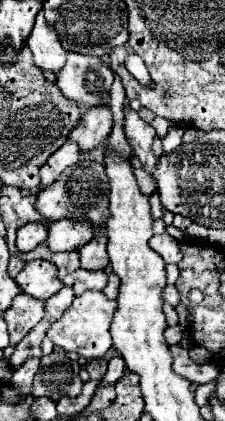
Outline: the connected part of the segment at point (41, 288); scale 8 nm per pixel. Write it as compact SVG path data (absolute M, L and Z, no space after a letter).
M46 260L28 262L22 268L22 272L16 276L16 282L24 294L28 294L36 300L48 300L62 288L56 266Z

